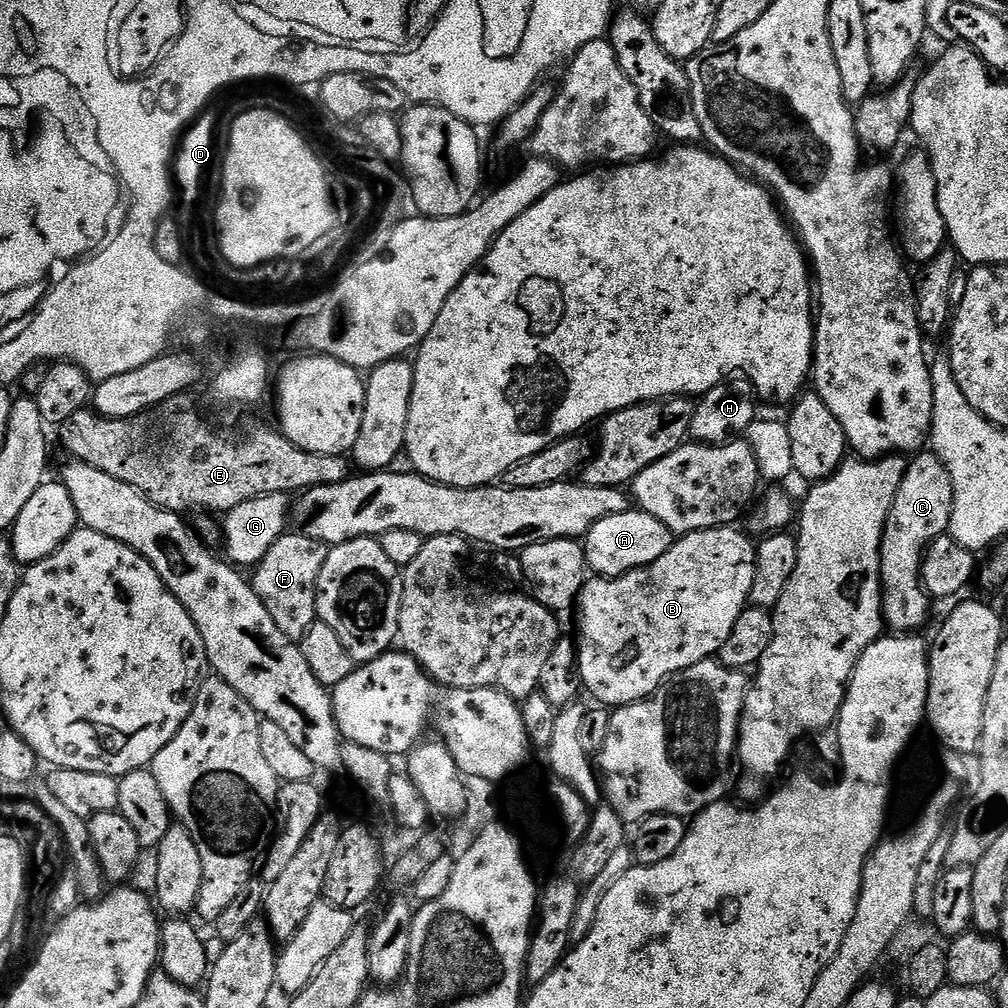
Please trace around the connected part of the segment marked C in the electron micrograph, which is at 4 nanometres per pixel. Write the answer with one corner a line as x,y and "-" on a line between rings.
921,450
908,460
908,468
904,472
902,482
898,486
898,494
892,503
888,521
880,543
880,595
884,623
889,629
900,634
912,634
928,620
928,603
930,597
924,591
924,582
920,578
922,557
929,544
948,532
954,502
954,486
950,482
950,474
946,466
931,450

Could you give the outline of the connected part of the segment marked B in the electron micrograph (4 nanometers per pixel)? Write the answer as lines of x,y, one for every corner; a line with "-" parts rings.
739,527
711,528
701,532
691,532
680,536
673,543
670,551
662,554
654,563
644,568
635,568
624,576
611,578
592,578
585,583
580,592
578,609
580,608
580,636
578,635
578,667
580,669
580,683
593,696
595,703
600,706
623,706
636,704
639,700
646,700
655,696
656,692
665,682
679,677
682,670
694,666
703,660
711,660
719,653
723,643
726,642
734,630
734,624
750,604
750,590
754,586
754,574
756,573
756,549
753,537
747,531

